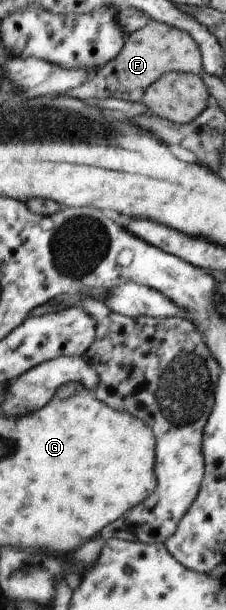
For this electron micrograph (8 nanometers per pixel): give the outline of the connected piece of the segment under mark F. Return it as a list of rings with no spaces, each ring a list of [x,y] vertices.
[[[149,19],[142,28],[131,32],[128,38],[125,38],[124,48],[113,61],[98,69],[80,86],[67,90],[65,94],[78,100],[118,98],[128,102],[140,102],[145,90],[162,74],[169,72],[201,74],[203,68],[200,66],[200,53],[197,41],[190,38],[186,31],[178,30],[178,27],[170,26],[168,23]]]

